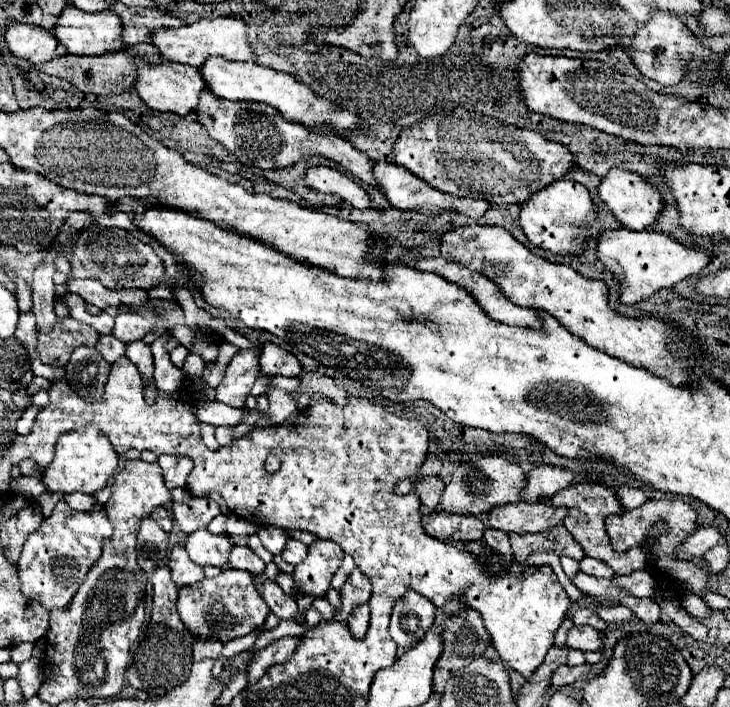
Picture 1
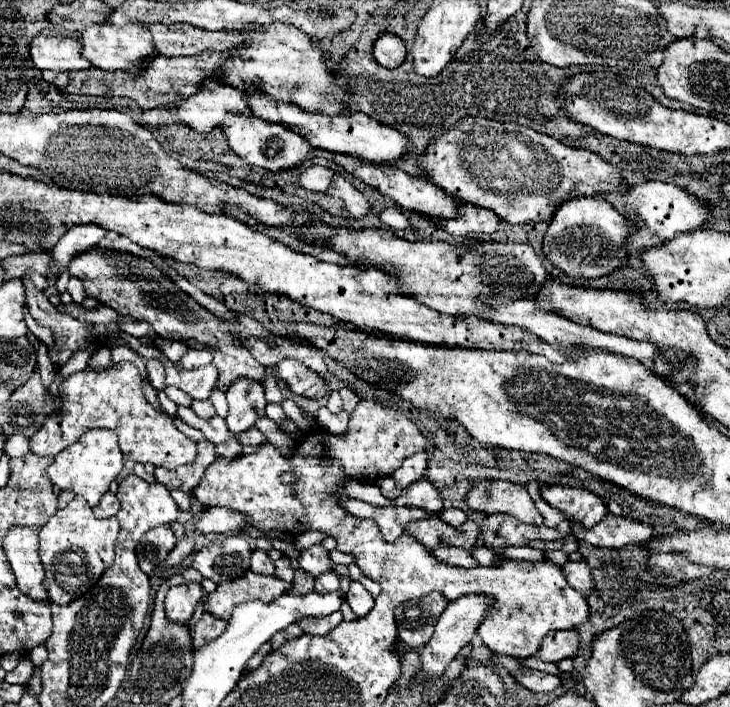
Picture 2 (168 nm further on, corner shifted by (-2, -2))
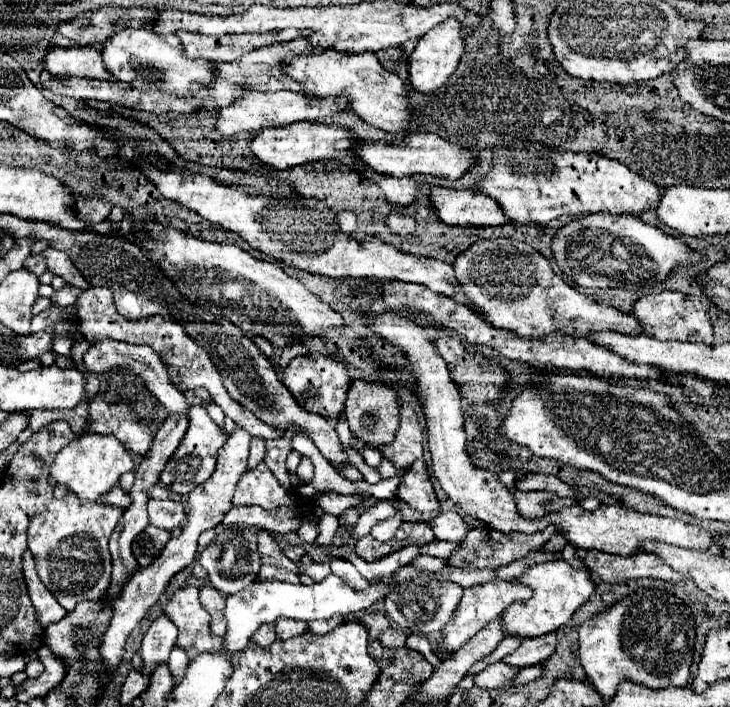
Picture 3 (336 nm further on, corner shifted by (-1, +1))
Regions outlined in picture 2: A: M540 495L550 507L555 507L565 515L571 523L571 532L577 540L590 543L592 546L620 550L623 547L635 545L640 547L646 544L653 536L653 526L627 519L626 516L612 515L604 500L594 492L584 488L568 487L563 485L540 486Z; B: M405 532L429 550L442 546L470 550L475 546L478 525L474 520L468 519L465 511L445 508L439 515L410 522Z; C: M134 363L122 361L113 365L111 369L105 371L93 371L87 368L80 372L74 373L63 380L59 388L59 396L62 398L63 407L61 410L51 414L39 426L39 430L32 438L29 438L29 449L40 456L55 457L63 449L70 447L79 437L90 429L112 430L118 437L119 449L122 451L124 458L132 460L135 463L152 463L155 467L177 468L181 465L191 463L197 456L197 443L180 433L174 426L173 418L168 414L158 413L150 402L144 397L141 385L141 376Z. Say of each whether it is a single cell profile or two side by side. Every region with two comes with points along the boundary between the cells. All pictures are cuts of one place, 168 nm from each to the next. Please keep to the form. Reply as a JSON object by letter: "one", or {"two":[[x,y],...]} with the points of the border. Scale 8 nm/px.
{"A":{"two":[[608,512],[598,522],[588,527],[577,520],[570,520]]},"B":{"two":[[437,515],[456,527],[469,520]]},"C":"one"}

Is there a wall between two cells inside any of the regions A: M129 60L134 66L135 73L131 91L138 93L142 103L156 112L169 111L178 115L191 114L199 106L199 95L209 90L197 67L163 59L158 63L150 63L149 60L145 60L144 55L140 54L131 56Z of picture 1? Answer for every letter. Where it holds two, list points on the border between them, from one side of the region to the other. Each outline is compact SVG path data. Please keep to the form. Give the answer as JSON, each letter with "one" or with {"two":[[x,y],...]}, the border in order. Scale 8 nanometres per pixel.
{"A":"one"}

